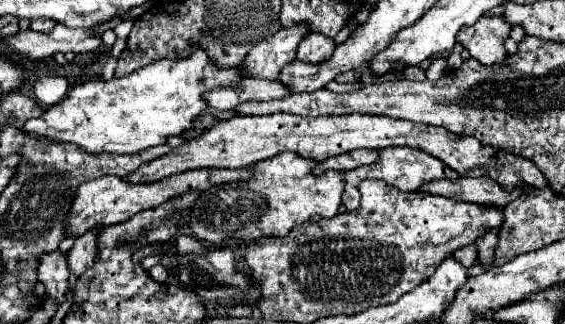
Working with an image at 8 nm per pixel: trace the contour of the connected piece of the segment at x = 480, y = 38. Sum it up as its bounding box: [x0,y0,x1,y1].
[457,16,511,66]

